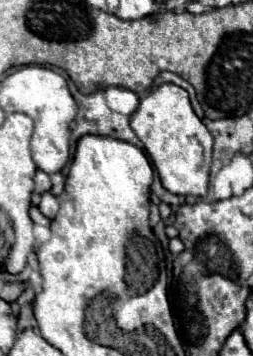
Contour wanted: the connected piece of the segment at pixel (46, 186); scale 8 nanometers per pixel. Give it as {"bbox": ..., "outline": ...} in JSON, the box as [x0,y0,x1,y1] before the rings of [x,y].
{"bbox":[35,172,51,194],"outline":[[[37,172],[35,174],[35,192],[37,194],[43,194],[43,192],[49,192],[51,190],[51,178],[49,178],[49,174],[45,174],[45,172]]]}

